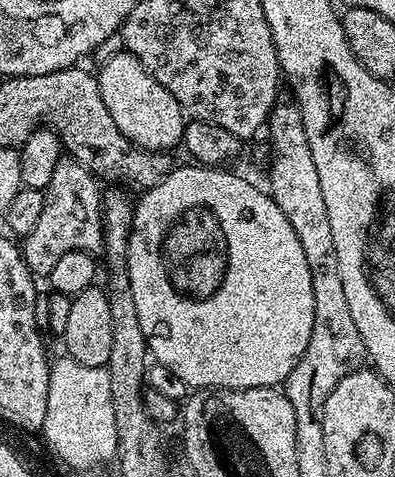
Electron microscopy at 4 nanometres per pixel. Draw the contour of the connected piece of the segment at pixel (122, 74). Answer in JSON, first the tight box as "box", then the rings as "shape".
{"box":[96,50,186,152],"shape":[[[127,50],[114,54],[110,62],[99,65],[96,76],[98,86],[102,90],[102,102],[106,102],[106,110],[110,110],[110,118],[114,118],[114,126],[131,144],[137,144],[148,152],[168,152],[184,139],[186,113],[180,104],[134,58]]]}

